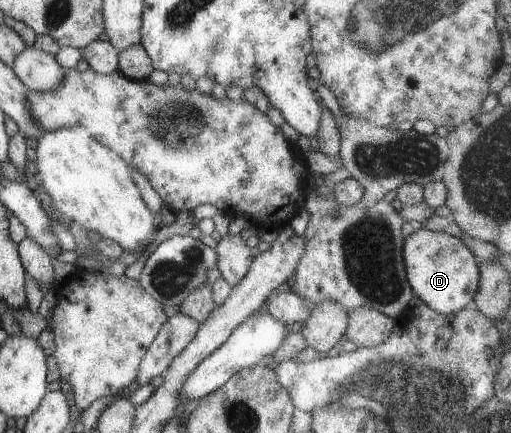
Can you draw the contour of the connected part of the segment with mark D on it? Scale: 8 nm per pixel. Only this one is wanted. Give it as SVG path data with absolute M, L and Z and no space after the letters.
M422 227L405 237L403 254L411 289L430 309L444 315L455 314L475 299L481 262L459 237Z

